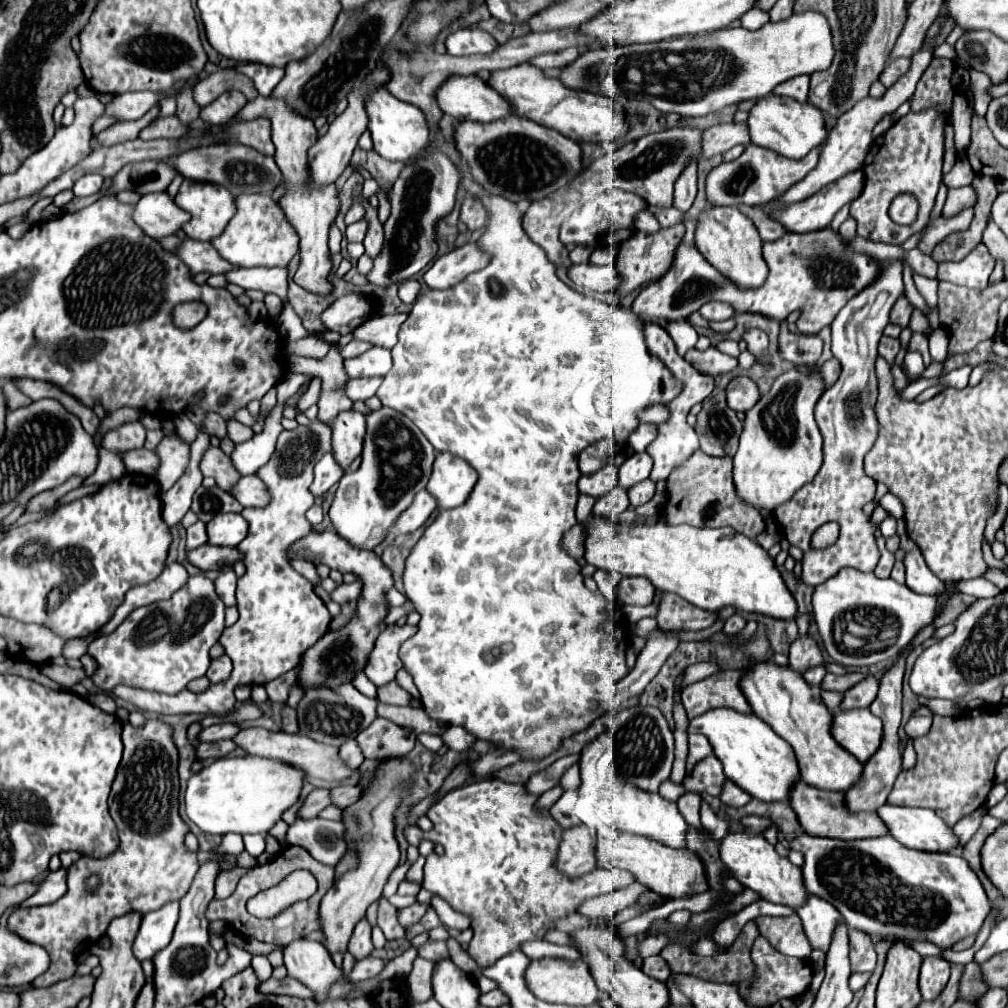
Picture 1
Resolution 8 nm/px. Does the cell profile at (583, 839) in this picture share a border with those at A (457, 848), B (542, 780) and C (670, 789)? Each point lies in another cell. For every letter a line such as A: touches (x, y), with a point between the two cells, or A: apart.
A: touches (559, 869)
B: apart
C: apart

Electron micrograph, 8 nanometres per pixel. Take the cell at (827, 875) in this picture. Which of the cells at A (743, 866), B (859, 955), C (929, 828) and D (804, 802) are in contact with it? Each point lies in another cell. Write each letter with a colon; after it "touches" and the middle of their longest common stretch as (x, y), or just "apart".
A: touches (802, 882)
B: touches (861, 930)
C: touches (916, 848)
D: touches (842, 838)

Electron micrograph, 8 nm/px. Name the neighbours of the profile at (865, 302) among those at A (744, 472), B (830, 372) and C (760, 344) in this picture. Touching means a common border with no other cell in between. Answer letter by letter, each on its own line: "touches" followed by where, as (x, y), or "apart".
A: touches (822, 452)
B: touches (839, 373)
C: apart

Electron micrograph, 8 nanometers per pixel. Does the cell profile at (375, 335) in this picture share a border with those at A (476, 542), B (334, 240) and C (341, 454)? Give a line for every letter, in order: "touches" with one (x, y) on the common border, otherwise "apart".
A: touches (398, 332)
B: apart
C: apart

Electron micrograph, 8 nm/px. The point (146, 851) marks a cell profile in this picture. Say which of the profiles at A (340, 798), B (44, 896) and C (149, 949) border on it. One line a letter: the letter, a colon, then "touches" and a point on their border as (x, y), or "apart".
A: apart
B: touches (54, 900)
C: touches (161, 907)

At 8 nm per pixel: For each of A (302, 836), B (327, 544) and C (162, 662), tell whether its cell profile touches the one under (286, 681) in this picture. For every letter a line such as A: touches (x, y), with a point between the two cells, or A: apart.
A: apart
B: touches (298, 672)
C: apart

